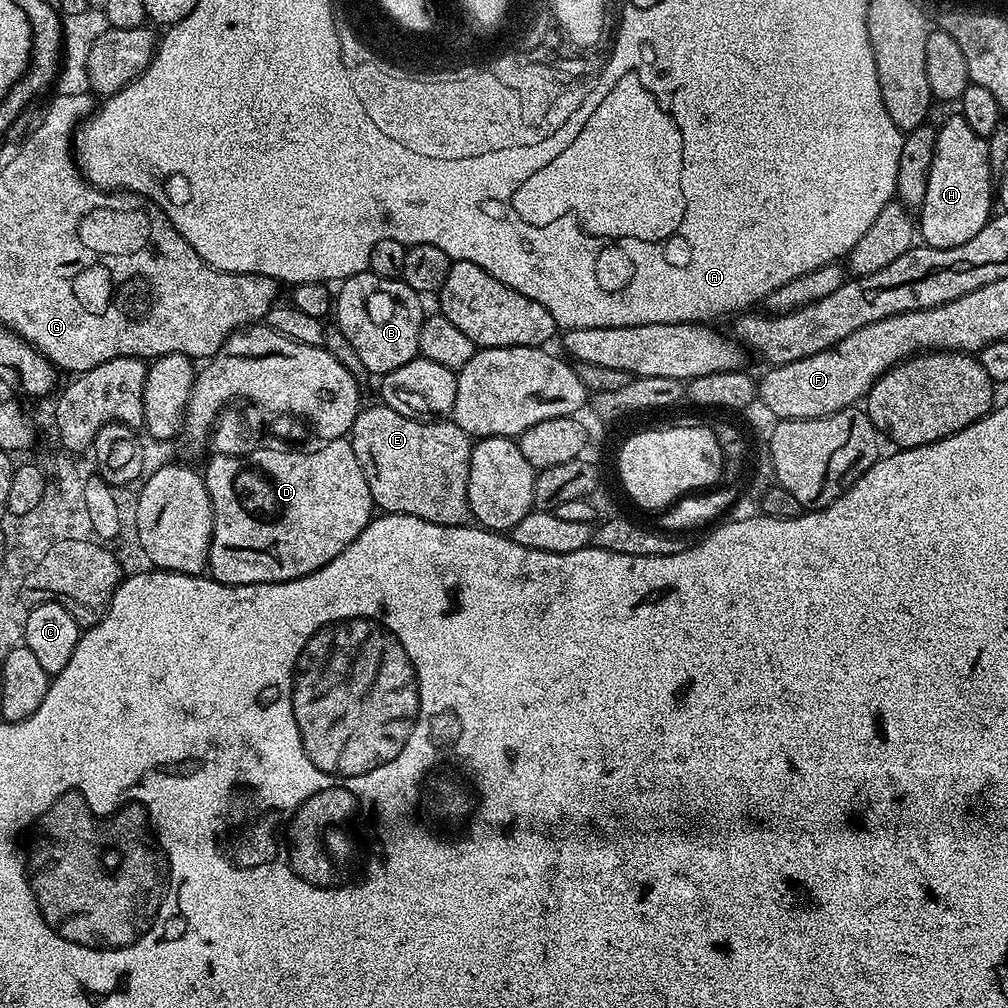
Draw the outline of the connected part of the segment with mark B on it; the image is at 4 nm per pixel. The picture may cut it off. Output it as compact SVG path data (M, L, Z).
M366 271L343 281L339 288L334 296L334 323L346 334L352 347L358 352L365 373L376 372L377 377L382 377L390 370L398 370L398 366L406 366L406 362L417 359L420 327L424 325L426 311L420 305L421 297L410 285L405 284L403 279L391 280Z

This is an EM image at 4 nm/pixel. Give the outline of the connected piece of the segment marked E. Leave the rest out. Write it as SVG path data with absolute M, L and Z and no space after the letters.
M382 402L375 403L369 408L368 405L361 407L354 418L354 426L350 433L354 458L358 458L358 466L362 466L366 486L370 486L373 505L384 514L410 514L414 518L422 518L426 522L442 526L463 525L470 516L468 479L473 437L464 433L451 418L415 420L390 410Z

